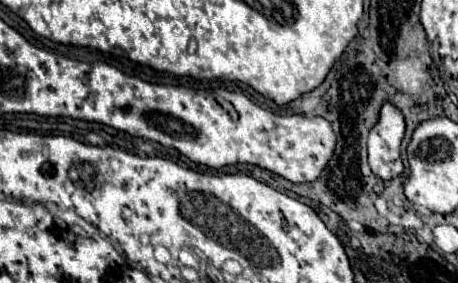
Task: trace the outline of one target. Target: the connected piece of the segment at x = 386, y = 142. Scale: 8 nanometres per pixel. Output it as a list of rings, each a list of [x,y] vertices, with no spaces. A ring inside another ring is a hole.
[[[385,104],[381,118],[369,134],[369,166],[381,180],[391,180],[403,172],[401,162],[401,140],[405,134],[405,122],[401,112]]]

